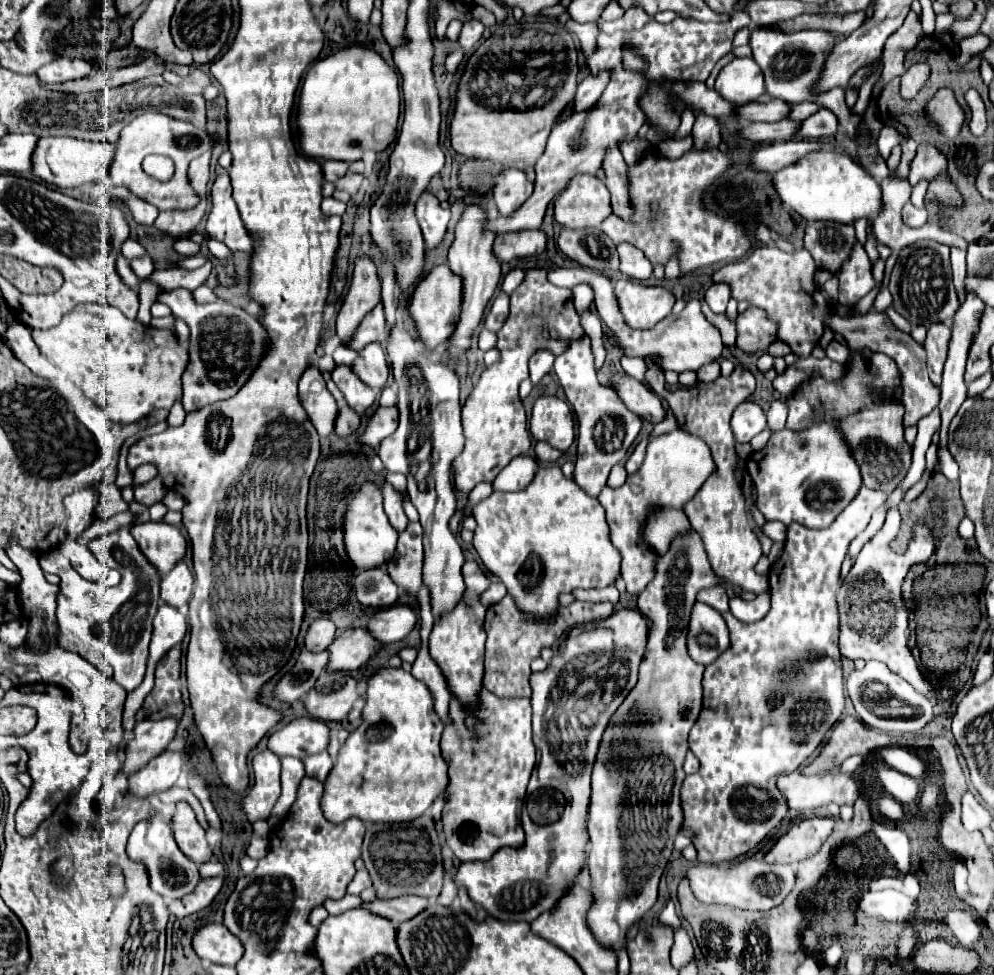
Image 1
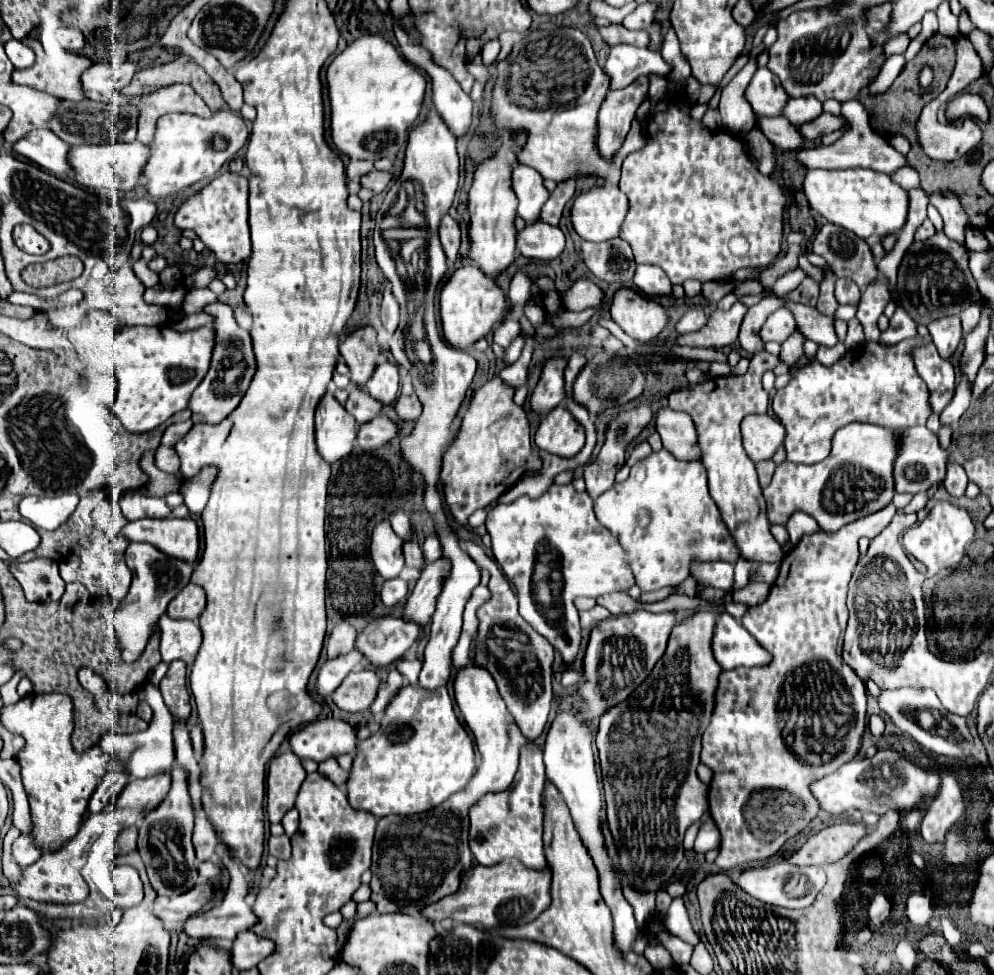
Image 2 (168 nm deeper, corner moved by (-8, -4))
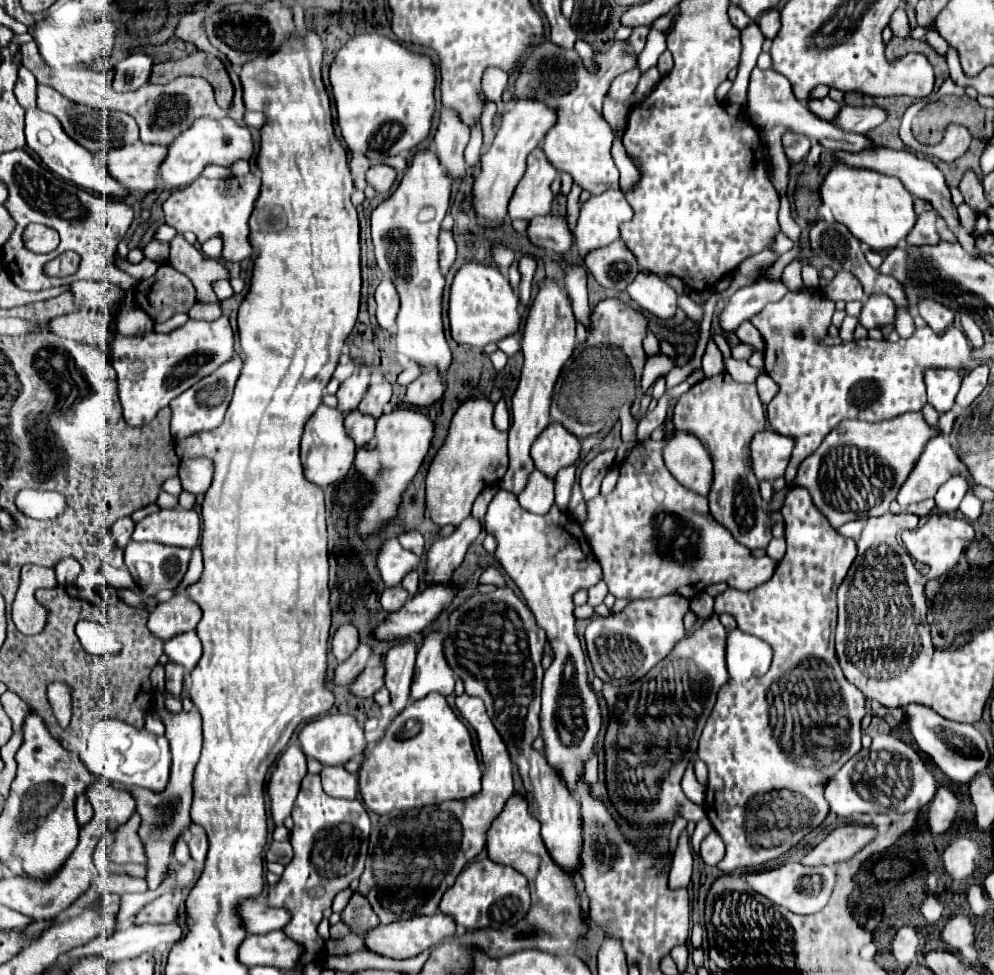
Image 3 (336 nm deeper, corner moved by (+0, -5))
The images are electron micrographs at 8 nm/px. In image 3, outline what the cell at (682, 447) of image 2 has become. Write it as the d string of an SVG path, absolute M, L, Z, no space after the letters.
M675 431L663 449L665 465L671 475L689 491L707 497L713 483L713 465L709 453L691 433Z

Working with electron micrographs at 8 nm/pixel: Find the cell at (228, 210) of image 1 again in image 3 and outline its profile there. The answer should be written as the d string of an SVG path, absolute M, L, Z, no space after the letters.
M253 173L245 177L233 177L227 181L213 181L199 177L191 185L173 191L169 199L163 203L165 223L173 227L177 233L193 231L199 243L205 243L215 233L221 233L223 259L239 263L253 253L253 247L249 245L249 217L253 213L253 205L257 201L259 191L261 191L261 177Z

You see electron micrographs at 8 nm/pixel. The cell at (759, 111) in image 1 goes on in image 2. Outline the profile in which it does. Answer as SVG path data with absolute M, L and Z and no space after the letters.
M813 96L805 98L789 98L785 108L781 110L781 116L787 118L791 124L805 124L805 120L813 120L821 114L821 102Z

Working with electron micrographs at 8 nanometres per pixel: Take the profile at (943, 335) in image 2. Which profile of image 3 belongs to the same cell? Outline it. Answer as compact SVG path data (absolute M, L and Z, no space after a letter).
M921 299L917 303L917 309L919 309L919 315L927 321L927 325L935 331L935 333L941 333L945 331L951 323L953 323L953 311L937 301L931 301L931 299Z

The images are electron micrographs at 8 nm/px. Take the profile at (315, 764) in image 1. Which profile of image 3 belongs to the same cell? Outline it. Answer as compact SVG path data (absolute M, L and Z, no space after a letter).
M323 767L321 781L323 781L325 793L331 797L341 797L341 799L359 797L357 775L349 773L345 767Z

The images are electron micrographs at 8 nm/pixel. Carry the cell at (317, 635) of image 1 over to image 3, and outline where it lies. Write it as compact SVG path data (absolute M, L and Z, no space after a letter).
M341 625L331 641L331 651L337 657L337 661L347 661L351 657L351 653L357 649L359 645L359 633L353 625Z

